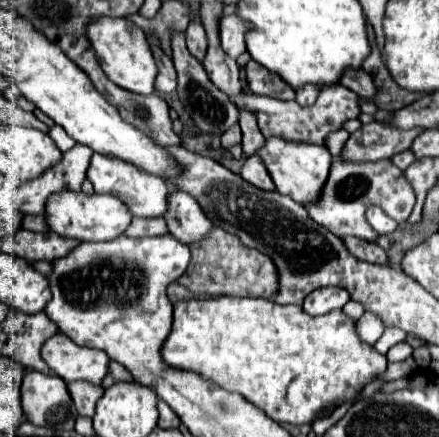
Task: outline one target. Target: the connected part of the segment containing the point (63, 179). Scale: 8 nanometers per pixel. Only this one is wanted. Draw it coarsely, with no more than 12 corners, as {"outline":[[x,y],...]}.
{"outline":[[77,143],[57,165],[23,181],[21,213],[43,215],[45,199],[81,189],[93,149]]}

